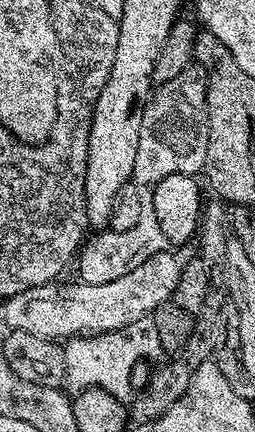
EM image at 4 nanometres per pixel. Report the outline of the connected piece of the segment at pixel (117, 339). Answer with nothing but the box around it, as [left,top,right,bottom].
[63,317,164,401]

